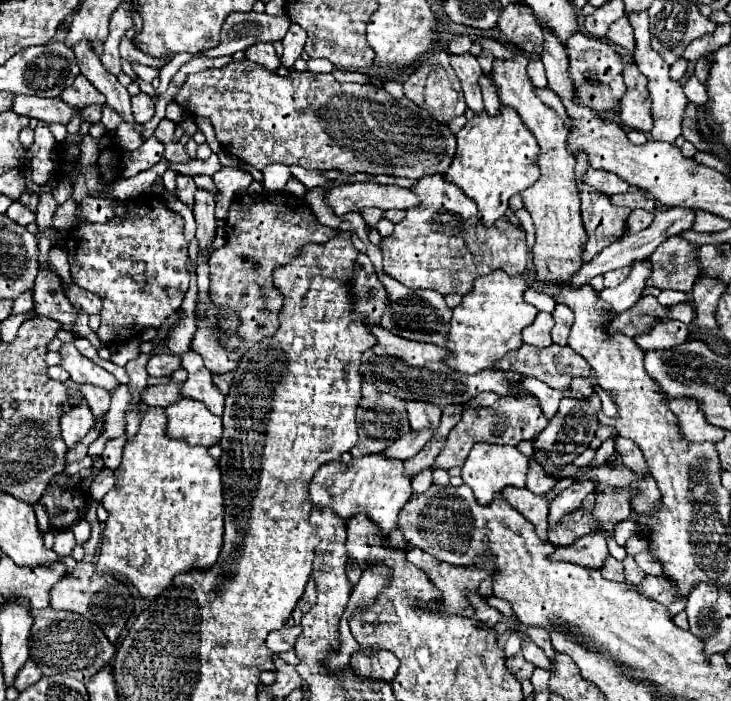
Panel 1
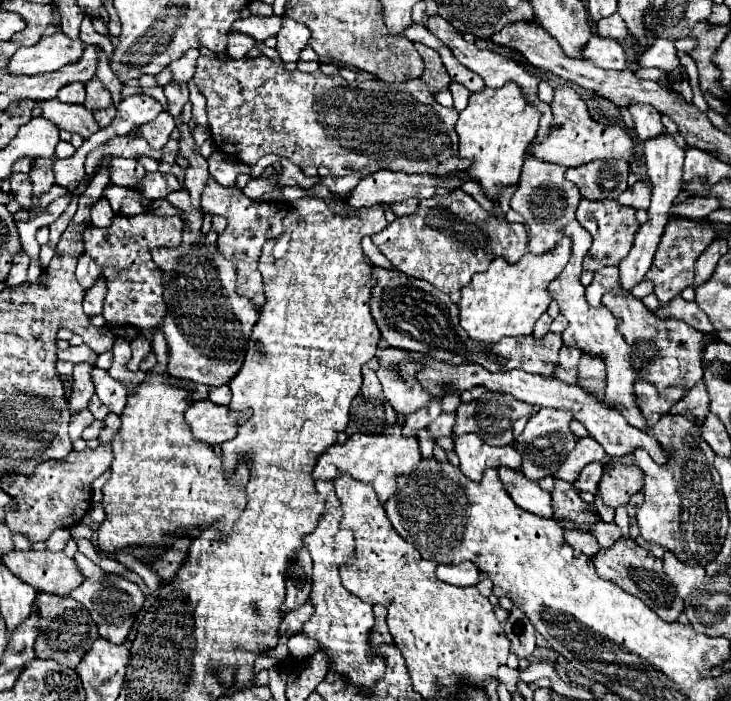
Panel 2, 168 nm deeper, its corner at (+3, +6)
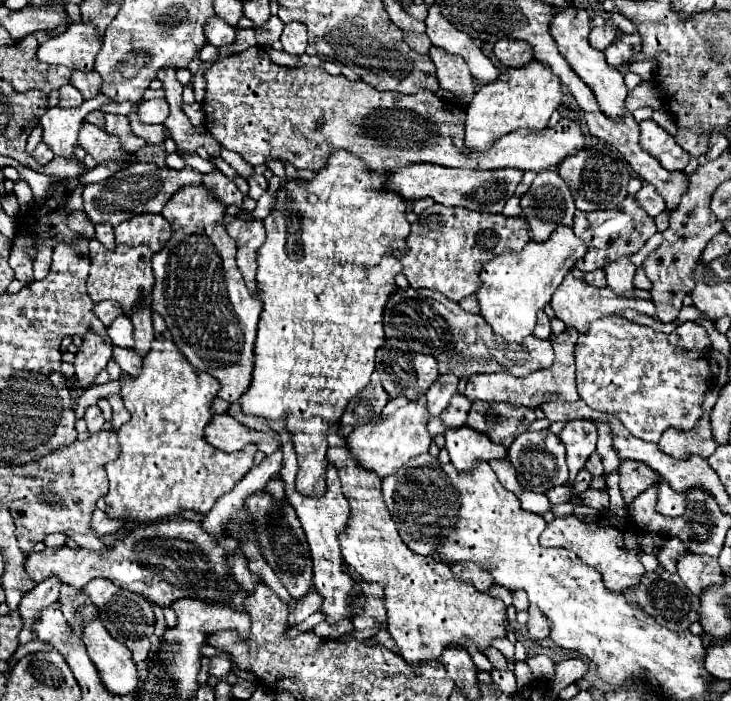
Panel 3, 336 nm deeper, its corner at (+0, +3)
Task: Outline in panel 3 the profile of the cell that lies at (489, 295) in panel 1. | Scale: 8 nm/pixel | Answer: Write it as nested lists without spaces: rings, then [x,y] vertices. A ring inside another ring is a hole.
[[[559,225],[545,243],[527,243],[521,253],[501,253],[481,269],[481,285],[475,293],[479,315],[491,325],[493,333],[507,343],[521,343],[533,333],[537,313],[543,311],[565,273],[587,253],[587,245],[573,233],[571,227]]]

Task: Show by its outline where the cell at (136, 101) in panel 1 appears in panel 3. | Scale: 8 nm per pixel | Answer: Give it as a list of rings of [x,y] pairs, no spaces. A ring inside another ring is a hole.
[[[163,99],[141,101],[137,107],[137,115],[141,123],[163,123],[167,119],[167,101]]]

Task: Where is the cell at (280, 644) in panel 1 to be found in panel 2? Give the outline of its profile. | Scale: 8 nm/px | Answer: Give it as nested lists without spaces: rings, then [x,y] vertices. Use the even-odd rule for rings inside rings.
[[[306,602],[304,606],[288,612],[288,614],[284,616],[282,624],[280,624],[280,634],[284,634],[284,632],[292,632],[292,634],[300,632],[300,628],[304,626],[306,620],[309,620],[311,616],[312,602]]]

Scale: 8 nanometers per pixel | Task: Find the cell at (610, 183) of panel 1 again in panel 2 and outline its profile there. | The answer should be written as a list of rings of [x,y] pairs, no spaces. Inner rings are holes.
[[[614,158],[612,162],[588,162],[584,166],[568,168],[566,178],[580,188],[580,196],[588,200],[616,200],[626,188],[630,168],[626,162]]]

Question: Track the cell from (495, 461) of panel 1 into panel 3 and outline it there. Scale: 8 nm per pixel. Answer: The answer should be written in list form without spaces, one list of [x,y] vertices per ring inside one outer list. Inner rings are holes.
[[[463,425],[457,431],[445,431],[447,451],[451,455],[451,463],[459,471],[471,471],[479,461],[499,461],[507,459],[507,449],[503,445],[493,443],[483,433]]]

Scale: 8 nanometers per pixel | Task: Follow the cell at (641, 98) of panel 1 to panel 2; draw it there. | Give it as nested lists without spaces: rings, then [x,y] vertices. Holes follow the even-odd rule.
[[[642,104],[642,106],[630,106],[628,108],[634,120],[634,130],[636,136],[640,138],[640,142],[646,142],[648,138],[656,138],[656,134],[664,134],[666,128],[662,126],[662,116],[660,112],[650,106],[650,104]]]

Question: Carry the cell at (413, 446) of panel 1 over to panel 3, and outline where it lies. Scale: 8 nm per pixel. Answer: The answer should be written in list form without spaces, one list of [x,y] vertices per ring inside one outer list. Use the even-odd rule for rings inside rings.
[[[453,373],[439,375],[437,383],[431,385],[431,389],[425,393],[427,395],[429,417],[441,415],[449,407],[451,397],[457,393],[457,383],[459,383],[459,377],[455,377]]]

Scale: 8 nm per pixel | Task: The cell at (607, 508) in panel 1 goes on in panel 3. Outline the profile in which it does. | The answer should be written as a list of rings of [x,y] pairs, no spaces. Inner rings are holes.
[[[623,461],[617,473],[621,477],[619,487],[625,503],[631,503],[639,493],[643,493],[643,489],[661,481],[661,477],[653,469],[639,461]]]

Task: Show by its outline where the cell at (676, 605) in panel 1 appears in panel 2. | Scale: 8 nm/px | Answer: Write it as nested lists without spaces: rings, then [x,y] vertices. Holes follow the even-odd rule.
[[[674,554],[664,556],[664,570],[674,580],[676,590],[682,598],[688,598],[704,580],[704,568],[702,566],[684,566]]]

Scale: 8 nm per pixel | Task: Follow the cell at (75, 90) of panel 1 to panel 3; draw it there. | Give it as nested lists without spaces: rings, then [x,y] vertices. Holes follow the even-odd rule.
[[[63,85],[59,89],[59,107],[79,107],[83,101],[83,95],[73,85]]]

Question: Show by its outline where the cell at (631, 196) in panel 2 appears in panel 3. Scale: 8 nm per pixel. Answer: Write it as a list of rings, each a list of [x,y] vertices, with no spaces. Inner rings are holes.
[[[643,185],[643,189],[635,193],[635,203],[643,211],[647,211],[651,217],[655,217],[655,215],[659,215],[659,213],[665,211],[665,201],[657,195],[657,191],[655,191],[653,185]]]

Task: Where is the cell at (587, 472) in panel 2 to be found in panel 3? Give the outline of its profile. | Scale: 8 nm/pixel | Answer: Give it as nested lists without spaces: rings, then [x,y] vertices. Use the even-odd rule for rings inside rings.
[[[593,453],[593,455],[587,459],[585,469],[587,469],[593,477],[601,477],[601,475],[603,475],[603,465],[601,465],[601,457],[599,457],[599,453]]]

